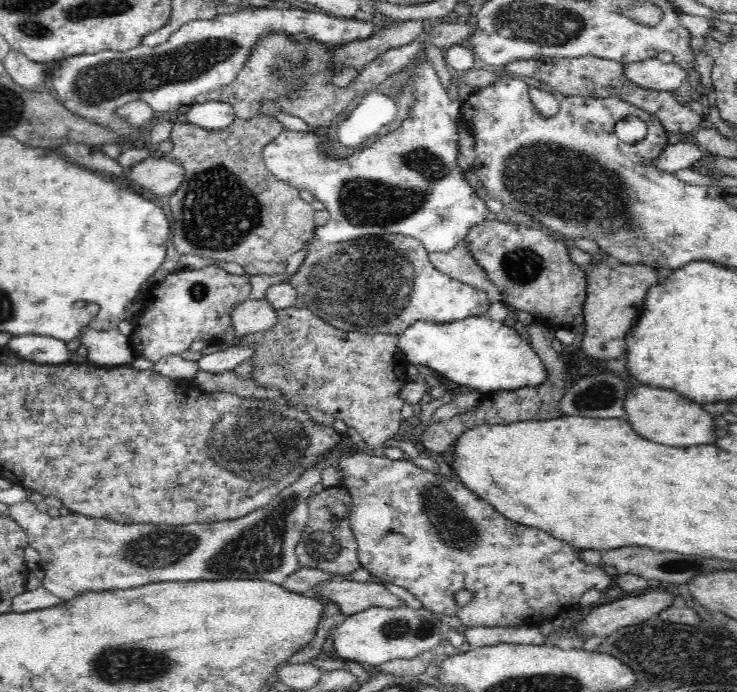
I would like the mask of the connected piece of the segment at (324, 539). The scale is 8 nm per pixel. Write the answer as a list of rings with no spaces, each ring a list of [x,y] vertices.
[[[342,486],[324,489],[308,499],[309,519],[305,532],[296,545],[301,567],[319,568],[334,574],[351,574],[362,567],[357,540],[348,520],[352,505],[353,500],[348,489]]]

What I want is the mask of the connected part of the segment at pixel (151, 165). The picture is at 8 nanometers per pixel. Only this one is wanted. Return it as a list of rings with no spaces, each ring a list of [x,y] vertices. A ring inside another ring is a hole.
[[[148,156],[130,166],[126,176],[158,196],[170,196],[178,190],[184,178],[184,168],[175,160]]]

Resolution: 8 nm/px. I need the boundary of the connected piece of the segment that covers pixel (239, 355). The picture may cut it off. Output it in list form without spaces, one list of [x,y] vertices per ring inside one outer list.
[[[237,343],[225,345],[219,351],[202,355],[199,361],[197,361],[198,370],[213,373],[231,371],[238,364],[242,364],[246,358],[250,358],[252,354],[254,354],[254,349],[242,347]]]

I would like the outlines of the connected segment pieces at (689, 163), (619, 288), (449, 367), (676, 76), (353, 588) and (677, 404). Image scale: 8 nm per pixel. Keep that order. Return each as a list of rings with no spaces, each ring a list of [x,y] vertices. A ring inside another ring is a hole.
[[[681,139],[677,143],[668,143],[655,160],[655,165],[666,172],[675,173],[685,168],[693,168],[702,156],[704,154],[700,147]]]
[[[624,263],[616,268],[608,268],[605,264],[580,266],[586,274],[587,288],[586,299],[584,299],[584,321],[585,329],[582,330],[582,338],[578,344],[578,348],[582,348],[582,356],[584,359],[600,359],[600,360],[618,360],[627,356],[626,337],[628,331],[633,328],[641,314],[644,299],[648,294],[648,290],[657,287],[660,283],[658,272],[648,266],[625,266]]]
[[[487,315],[456,320],[454,323],[417,321],[399,336],[399,354],[408,363],[427,366],[476,392],[508,391],[523,387],[536,387],[546,380],[546,369],[538,354],[520,337],[515,328],[495,322]]]
[[[655,57],[626,65],[625,75],[638,86],[668,92],[677,91],[690,76],[676,62],[666,64]]]
[[[354,579],[331,580],[321,582],[314,590],[323,599],[333,600],[346,617],[364,612],[370,607],[408,607],[384,582],[360,582]]]
[[[638,386],[626,394],[624,410],[626,410],[624,418],[628,418],[627,421],[632,425],[634,432],[658,444],[668,444],[668,446],[712,445],[712,442],[716,440],[714,418],[708,412],[704,412],[698,404],[690,402],[688,398],[672,390]]]

